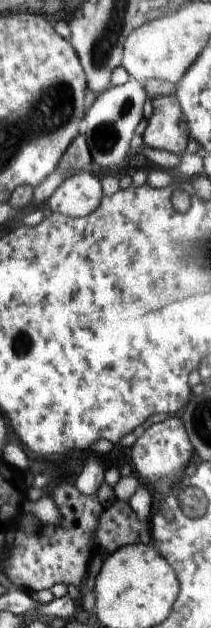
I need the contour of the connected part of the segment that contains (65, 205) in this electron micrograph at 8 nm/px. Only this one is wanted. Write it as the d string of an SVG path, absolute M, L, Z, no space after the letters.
M85 169L66 178L48 198L54 213L68 217L86 217L100 207L102 188L98 175Z

